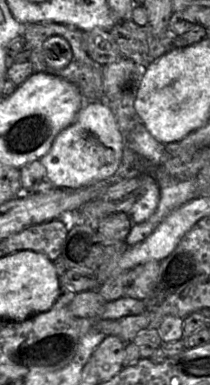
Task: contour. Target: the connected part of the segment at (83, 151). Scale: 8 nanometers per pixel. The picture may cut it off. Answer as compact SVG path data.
M104 98L86 102L73 123L57 134L50 150L39 160L53 186L82 188L114 176L121 164L123 148L123 136Z

